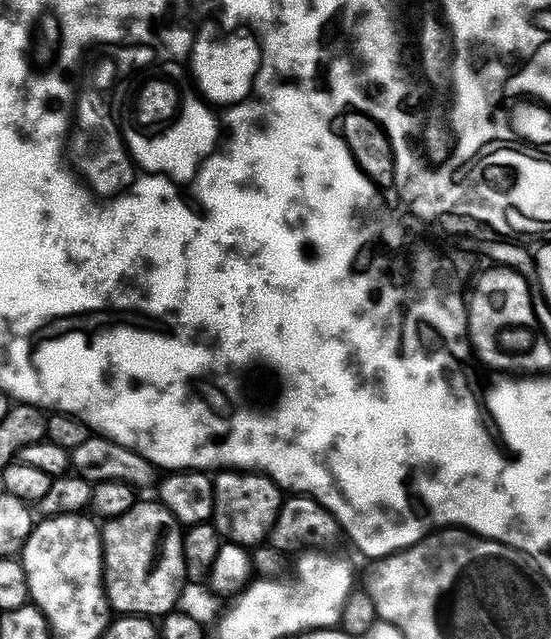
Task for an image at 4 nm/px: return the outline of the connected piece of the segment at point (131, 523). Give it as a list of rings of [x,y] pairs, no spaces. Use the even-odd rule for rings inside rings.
[[[139,501],[124,516],[103,525],[101,532],[106,549],[106,597],[111,607],[122,616],[175,613],[187,569],[184,527],[172,511],[157,501]]]

